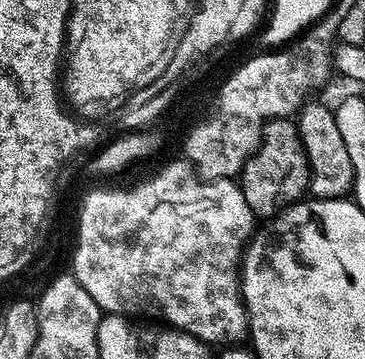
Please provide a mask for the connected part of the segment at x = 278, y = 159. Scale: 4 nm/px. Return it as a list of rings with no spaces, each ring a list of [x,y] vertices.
[[[277,119],[265,125],[260,146],[245,161],[238,174],[238,184],[246,195],[246,203],[250,203],[253,214],[260,219],[271,218],[287,205],[295,205],[309,192],[308,156],[295,120]]]

